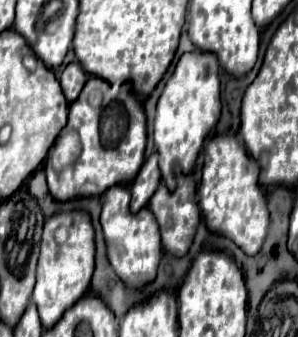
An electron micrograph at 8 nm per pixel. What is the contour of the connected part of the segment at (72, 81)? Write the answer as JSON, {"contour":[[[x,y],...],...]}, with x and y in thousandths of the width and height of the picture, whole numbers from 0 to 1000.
{"contour":[[[242,181],[221,193],[221,205],[201,223],[201,252],[235,306],[268,282],[289,234],[295,234],[295,217],[275,205],[275,193],[262,181]]]}

